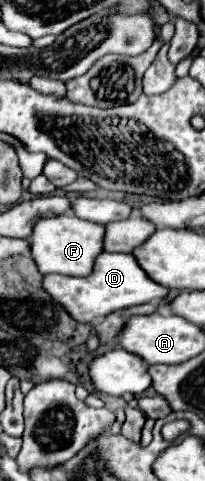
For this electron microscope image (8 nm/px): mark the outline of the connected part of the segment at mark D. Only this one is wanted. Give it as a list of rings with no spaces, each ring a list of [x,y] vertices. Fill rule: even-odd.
[[[102,252],[96,262],[92,274],[84,278],[76,276],[64,276],[64,274],[46,274],[42,278],[44,292],[50,294],[50,298],[64,306],[68,310],[70,318],[74,320],[84,320],[84,322],[96,322],[104,316],[108,316],[114,310],[122,310],[128,306],[136,304],[146,304],[146,302],[158,302],[166,298],[168,288],[152,282],[148,274],[136,264],[132,254],[108,254]]]

